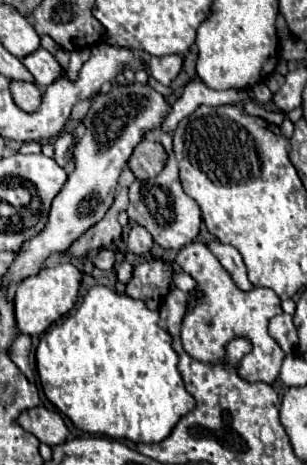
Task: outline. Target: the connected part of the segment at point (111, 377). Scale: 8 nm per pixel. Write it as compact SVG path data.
M103 285L89 289L83 301L43 333L37 345L37 373L45 397L67 415L73 425L85 433L129 439L133 443L163 441L177 421L193 411L195 399L187 393L177 369L179 357L171 347L171 335L159 327L159 313L149 311L143 301L135 301L125 293L111 291Z

